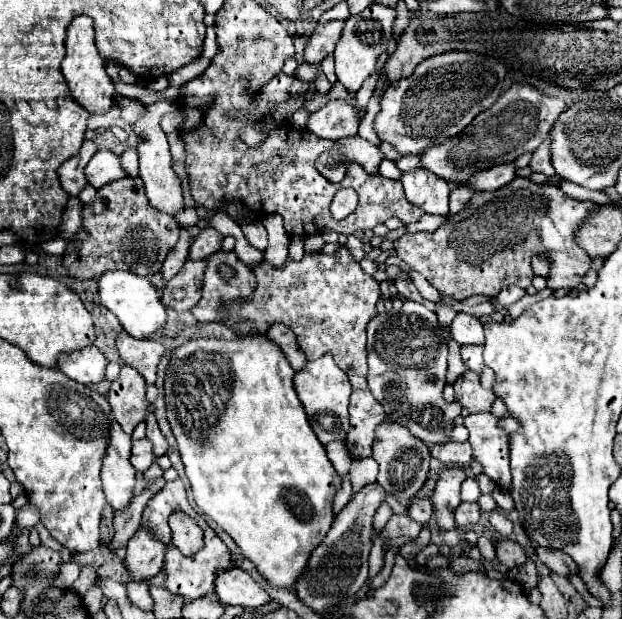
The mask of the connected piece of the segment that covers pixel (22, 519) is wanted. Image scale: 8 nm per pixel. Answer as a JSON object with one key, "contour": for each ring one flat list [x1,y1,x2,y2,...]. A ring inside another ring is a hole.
{"contour":[[26,503,22,509,16,511,16,523,18,523,18,527,32,529,38,523,38,519,40,519,38,509,32,503]]}

